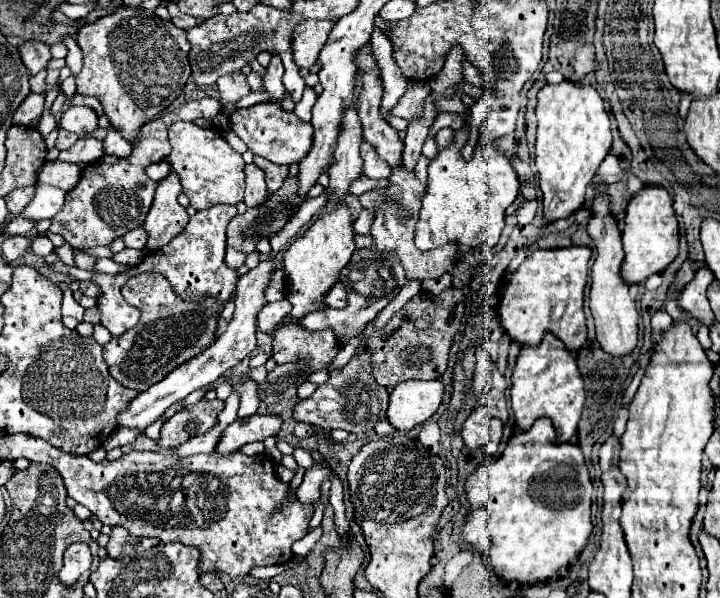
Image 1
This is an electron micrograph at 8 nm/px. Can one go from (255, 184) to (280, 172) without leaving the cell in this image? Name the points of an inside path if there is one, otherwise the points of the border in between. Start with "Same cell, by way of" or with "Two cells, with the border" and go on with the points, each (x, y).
Two cells, with the border (253, 163), (258, 168), (260, 168), (260, 170), (264, 171), (265, 181), (267, 184), (269, 194)

